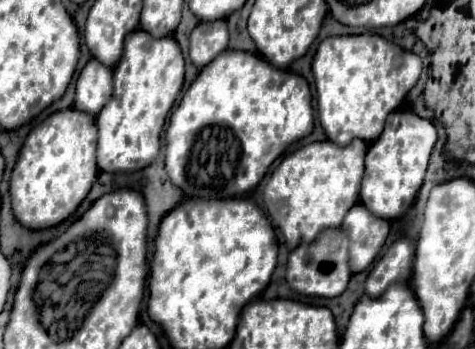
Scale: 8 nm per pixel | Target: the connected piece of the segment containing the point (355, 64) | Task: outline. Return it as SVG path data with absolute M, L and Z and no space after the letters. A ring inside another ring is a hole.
M378 34L332 36L320 42L312 72L320 124L330 142L346 146L354 138L374 142L382 134L386 116L398 110L406 94L416 86L422 74L422 60Z

